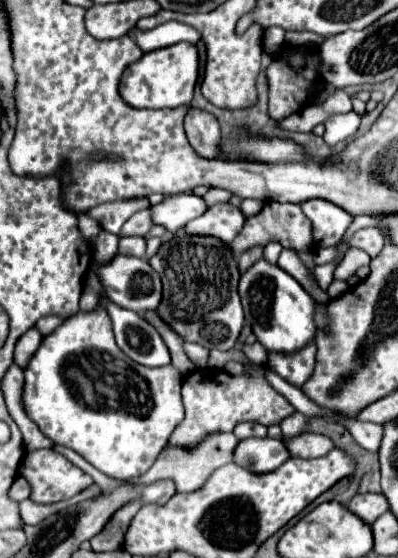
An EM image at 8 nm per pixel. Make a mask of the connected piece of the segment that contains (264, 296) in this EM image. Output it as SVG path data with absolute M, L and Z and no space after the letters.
M266 260L256 262L246 274L240 276L238 294L244 308L246 324L252 326L256 340L266 348L266 352L290 354L306 348L306 344L314 340L316 302L290 274L286 274L278 266L272 266Z

